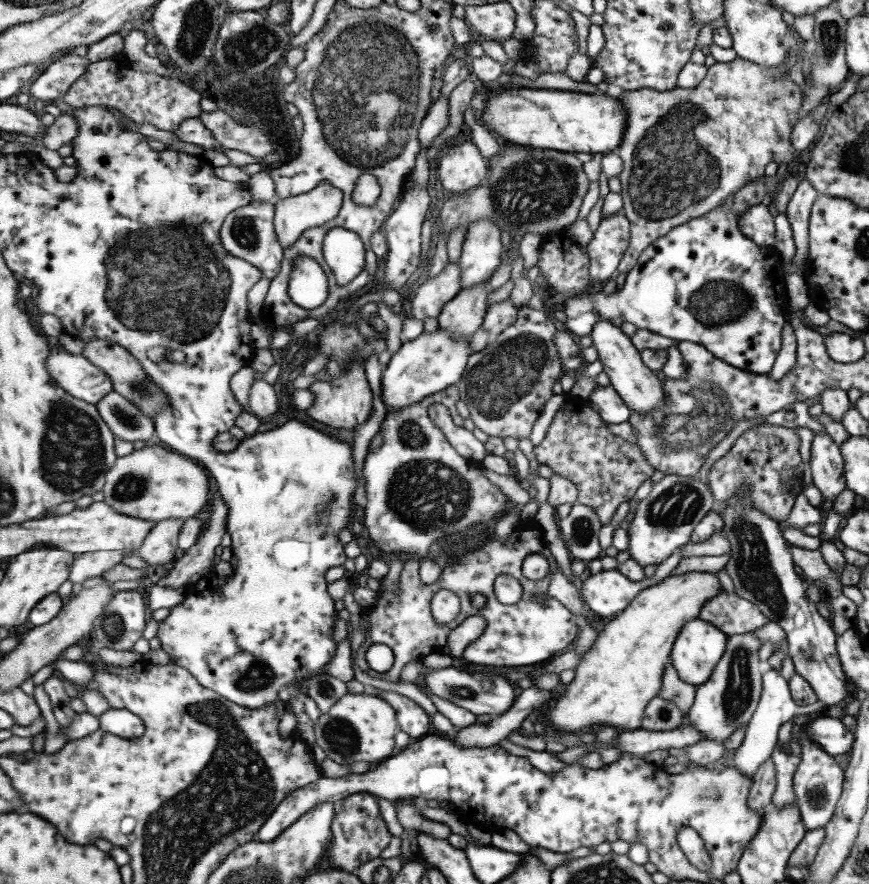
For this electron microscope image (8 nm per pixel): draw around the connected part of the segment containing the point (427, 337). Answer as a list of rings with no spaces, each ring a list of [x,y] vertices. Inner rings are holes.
[[[437,328],[435,332],[423,332],[417,340],[405,342],[401,350],[395,356],[391,356],[391,362],[383,372],[383,404],[399,412],[403,408],[409,408],[411,404],[427,400],[429,394],[445,392],[453,384],[459,384],[469,368],[469,358],[475,354],[469,342],[471,340],[453,340],[451,334],[443,328]]]

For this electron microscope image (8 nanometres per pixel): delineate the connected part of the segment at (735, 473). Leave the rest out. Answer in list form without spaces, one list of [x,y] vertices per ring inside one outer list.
[[[761,422],[753,428],[747,428],[735,444],[721,456],[707,472],[707,486],[715,500],[727,502],[729,498],[739,492],[743,484],[749,486],[749,500],[751,504],[777,520],[779,524],[785,524],[789,518],[789,512],[795,506],[797,496],[803,488],[803,462],[799,456],[799,436],[791,428],[775,426],[769,422]]]

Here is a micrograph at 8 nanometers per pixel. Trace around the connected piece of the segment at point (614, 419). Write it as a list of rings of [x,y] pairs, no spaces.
[[[605,386],[605,388],[595,388],[589,394],[589,404],[593,406],[593,410],[597,410],[597,414],[601,414],[601,420],[605,420],[607,424],[619,424],[619,422],[629,422],[629,408],[621,402],[619,394],[613,390],[613,386]]]

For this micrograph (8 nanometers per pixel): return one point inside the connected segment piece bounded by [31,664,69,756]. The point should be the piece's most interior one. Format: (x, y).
(55, 737)

